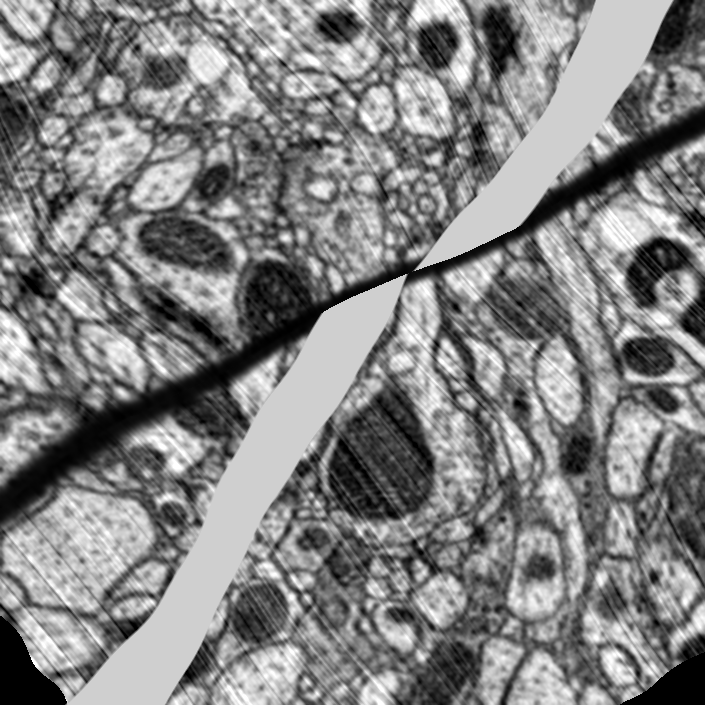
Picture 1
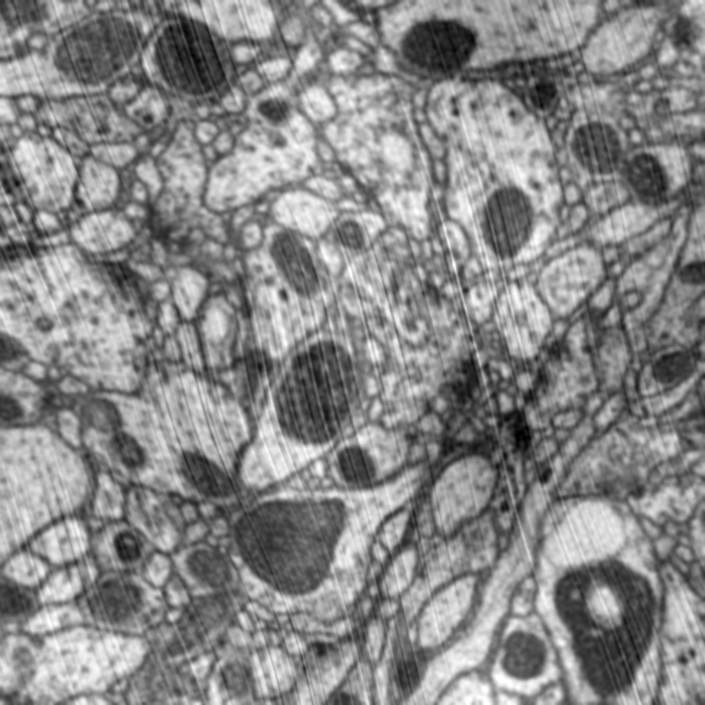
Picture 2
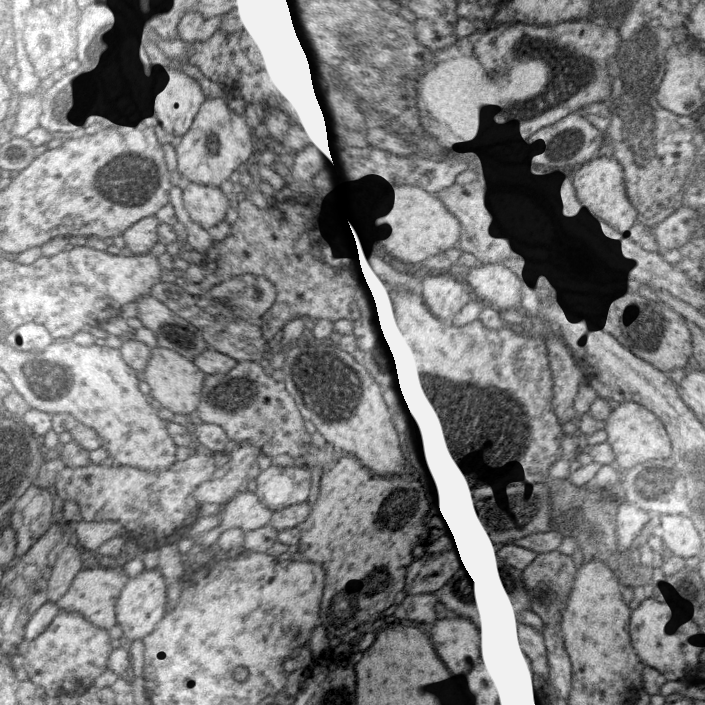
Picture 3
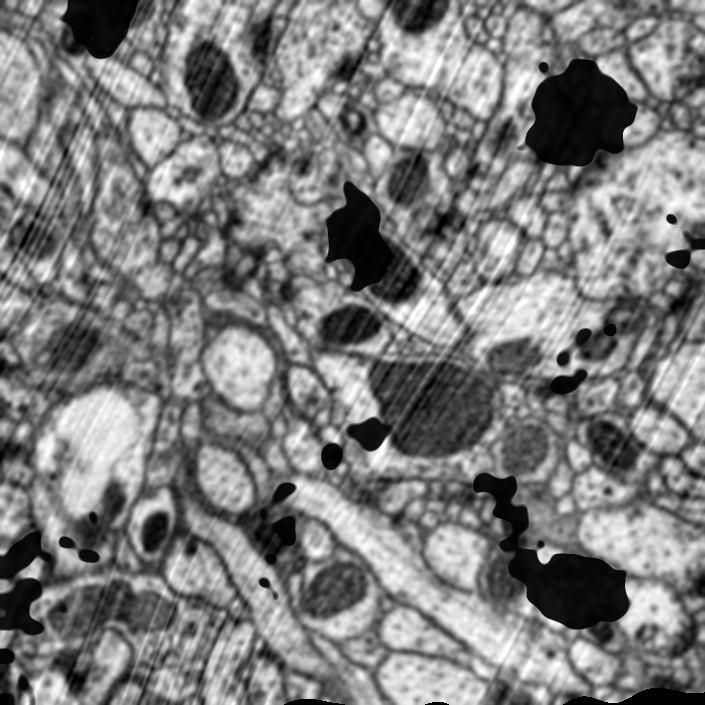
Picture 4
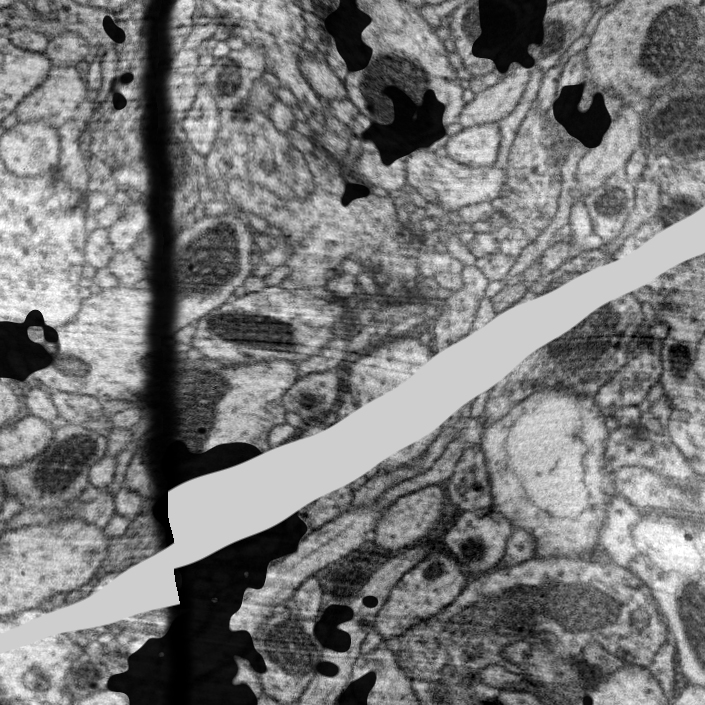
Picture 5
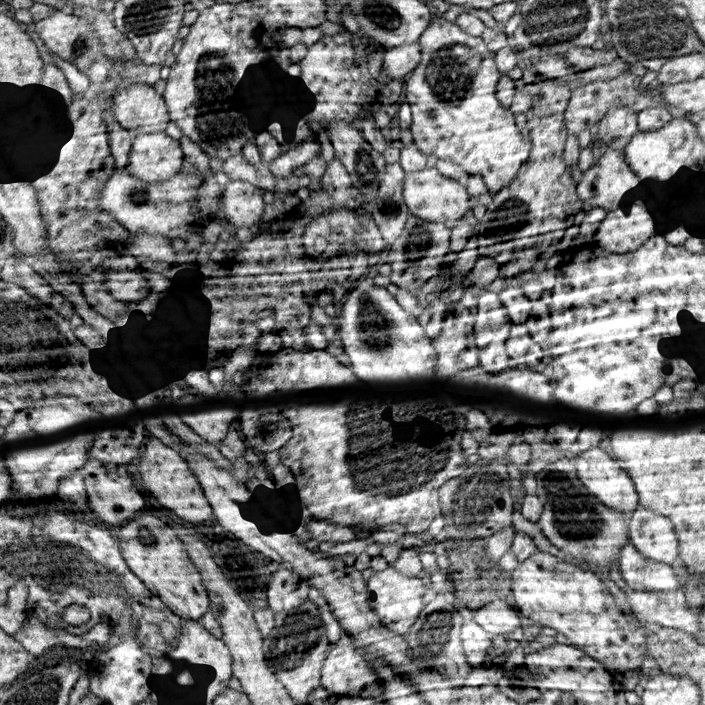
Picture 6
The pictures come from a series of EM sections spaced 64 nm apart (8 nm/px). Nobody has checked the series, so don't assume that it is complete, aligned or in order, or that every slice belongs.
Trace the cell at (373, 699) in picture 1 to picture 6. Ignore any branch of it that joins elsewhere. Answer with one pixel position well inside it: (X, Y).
(475, 640)

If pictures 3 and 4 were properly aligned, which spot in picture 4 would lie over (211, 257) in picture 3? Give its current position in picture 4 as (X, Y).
(276, 157)

